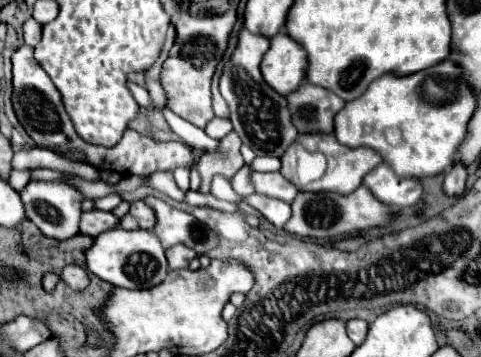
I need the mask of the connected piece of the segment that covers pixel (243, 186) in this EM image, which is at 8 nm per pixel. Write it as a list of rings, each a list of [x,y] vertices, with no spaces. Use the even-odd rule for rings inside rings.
[[[244,165],[244,167],[234,175],[234,179],[232,179],[234,191],[236,191],[238,195],[242,195],[242,197],[254,193],[254,185],[252,185],[252,181],[250,181],[250,171],[252,171],[252,169],[250,169],[248,165]]]

